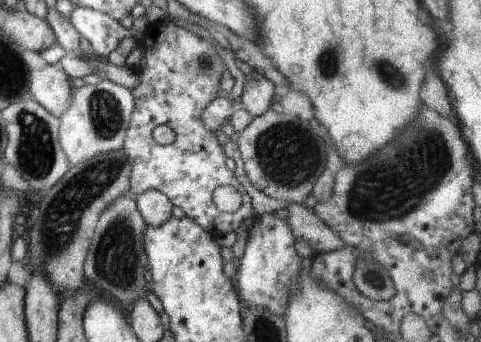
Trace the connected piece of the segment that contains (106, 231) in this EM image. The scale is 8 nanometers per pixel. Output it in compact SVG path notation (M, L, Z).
M131 192L120 195L100 214L92 236L83 272L86 281L92 281L95 287L110 293L118 304L128 307L146 299L150 291L150 271L148 257L144 249L144 229L146 225L137 208Z

